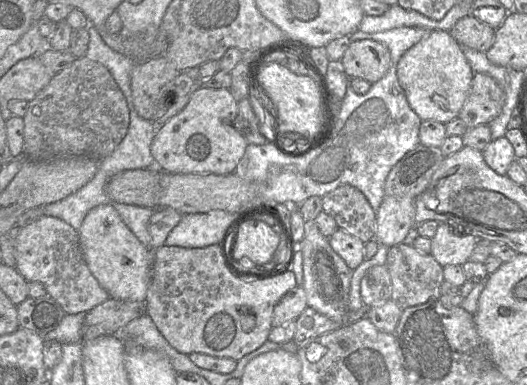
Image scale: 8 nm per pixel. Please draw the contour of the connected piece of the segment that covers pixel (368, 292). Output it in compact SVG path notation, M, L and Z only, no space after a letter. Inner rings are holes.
M385 265L371 267L360 283L360 294L366 307L381 305L391 299L392 280Z

